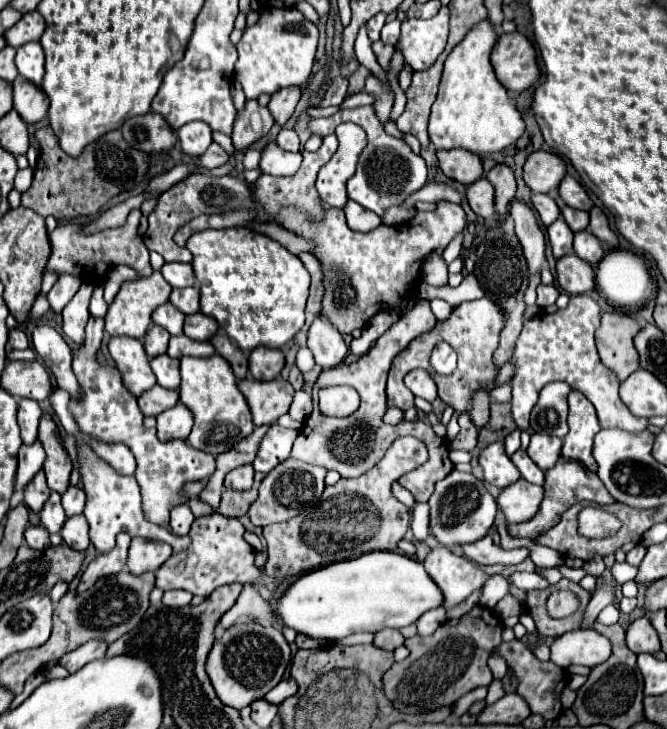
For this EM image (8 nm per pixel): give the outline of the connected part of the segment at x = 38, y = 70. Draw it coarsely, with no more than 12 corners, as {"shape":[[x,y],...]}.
{"shape":[[39,43],[17,49],[17,71],[41,85],[45,57]]}

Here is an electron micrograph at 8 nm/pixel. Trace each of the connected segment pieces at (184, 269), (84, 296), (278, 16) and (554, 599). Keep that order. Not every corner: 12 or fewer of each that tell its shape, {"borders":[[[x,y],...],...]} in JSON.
{"borders":[[[165,263],[161,267],[171,287],[197,285],[191,265]],[[81,283],[63,309],[63,333],[85,341],[89,297],[95,283]],[[265,9],[237,43],[247,99],[303,87],[317,27]],[[553,591],[549,617],[563,619],[579,609],[573,591]]]}

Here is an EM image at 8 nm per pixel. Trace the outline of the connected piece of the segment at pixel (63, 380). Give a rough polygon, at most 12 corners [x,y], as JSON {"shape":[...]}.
{"shape":[[49,325],[33,331],[33,347],[73,401],[83,393],[73,349]]}

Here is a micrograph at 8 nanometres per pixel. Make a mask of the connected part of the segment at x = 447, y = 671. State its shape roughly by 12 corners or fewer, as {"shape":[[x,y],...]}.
{"shape":[[473,607],[383,675],[401,713],[453,705],[489,685],[501,617]]}

